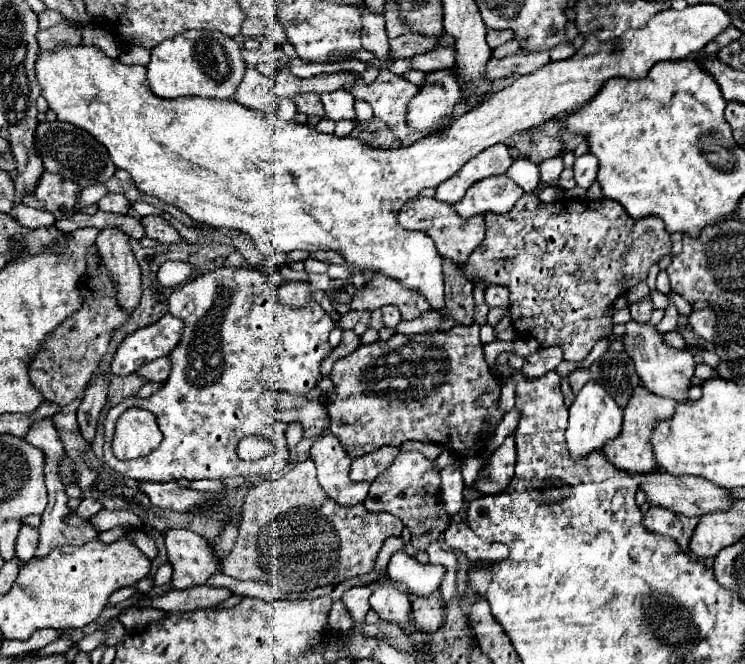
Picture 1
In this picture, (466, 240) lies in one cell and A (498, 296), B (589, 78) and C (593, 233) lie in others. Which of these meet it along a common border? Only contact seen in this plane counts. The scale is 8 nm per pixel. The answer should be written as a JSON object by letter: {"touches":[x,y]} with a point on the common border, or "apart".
{"A":"apart","B":{"touches":[417,230]},"C":{"touches":[480,243]}}

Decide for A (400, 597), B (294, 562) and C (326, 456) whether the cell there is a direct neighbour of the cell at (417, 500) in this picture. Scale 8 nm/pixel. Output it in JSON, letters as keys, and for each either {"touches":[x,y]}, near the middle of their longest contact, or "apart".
{"A":"apart","B":{"touches":[386,512]},"C":{"touches":[367,493]}}

